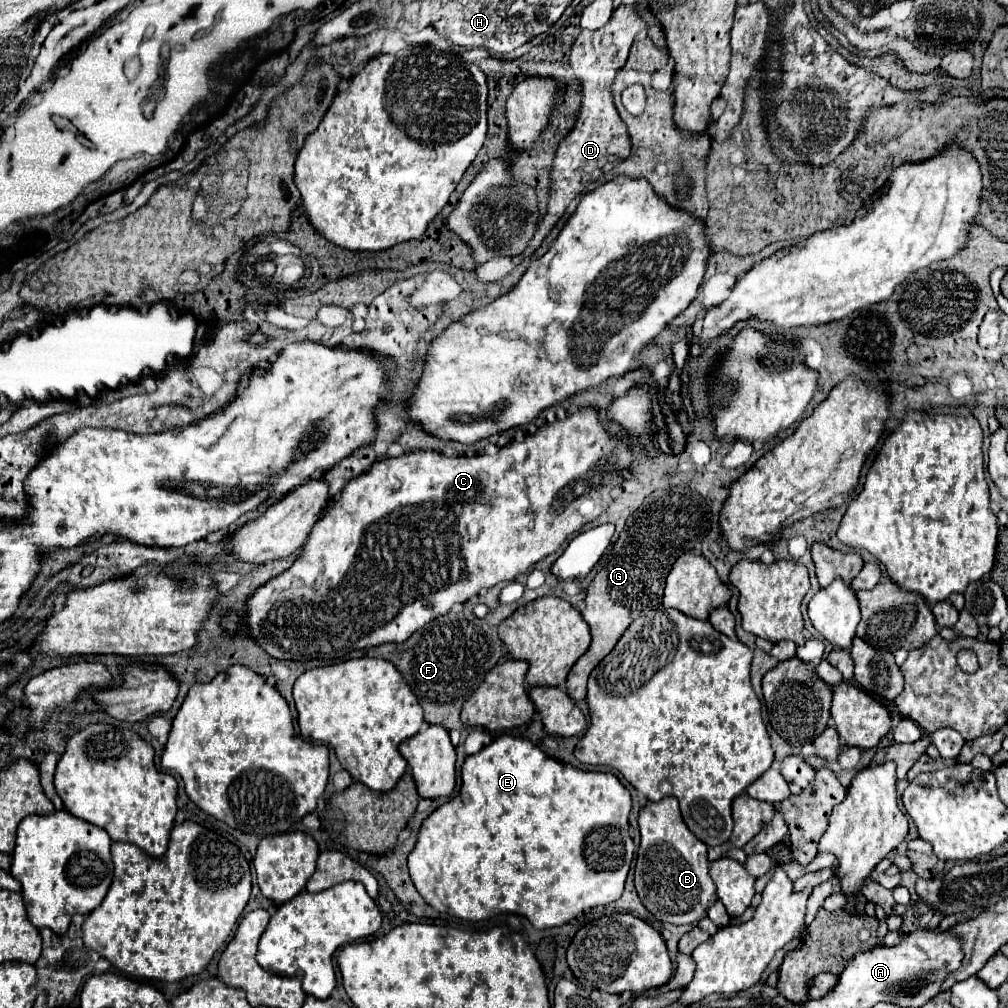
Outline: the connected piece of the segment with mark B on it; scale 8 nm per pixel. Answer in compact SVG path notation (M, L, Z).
M664 797L658 803L648 801L640 813L638 825L642 843L636 859L634 885L642 905L662 923L698 923L716 899L716 885L708 873L708 847L698 837L694 837L682 821L676 797Z

